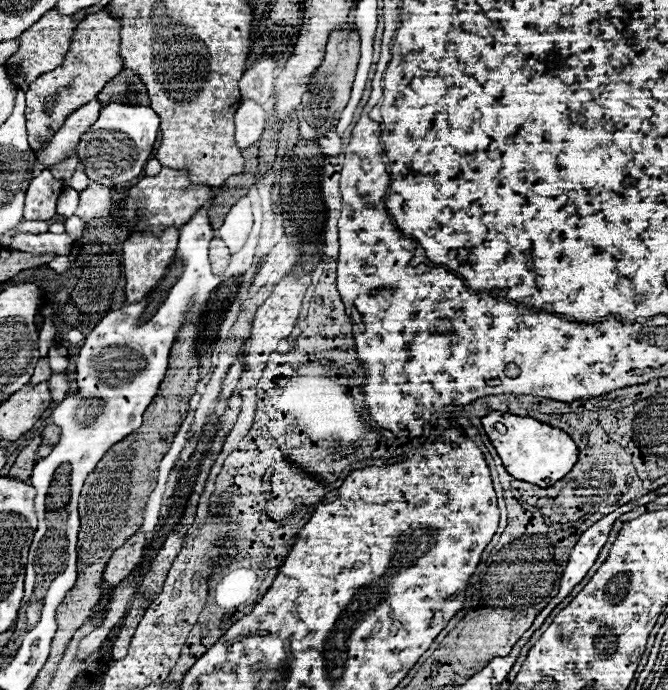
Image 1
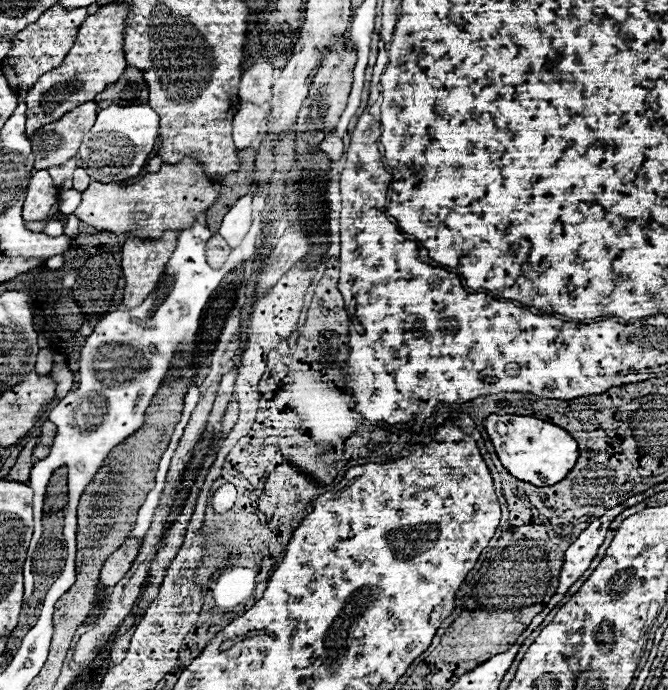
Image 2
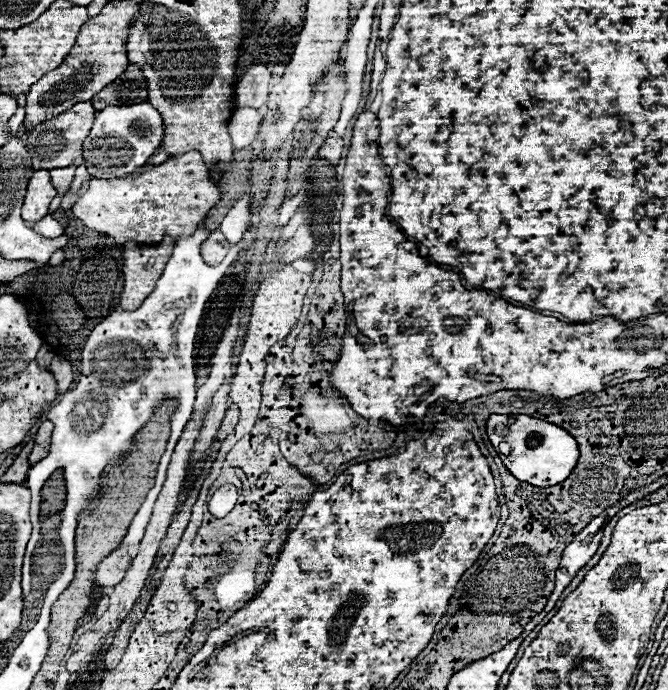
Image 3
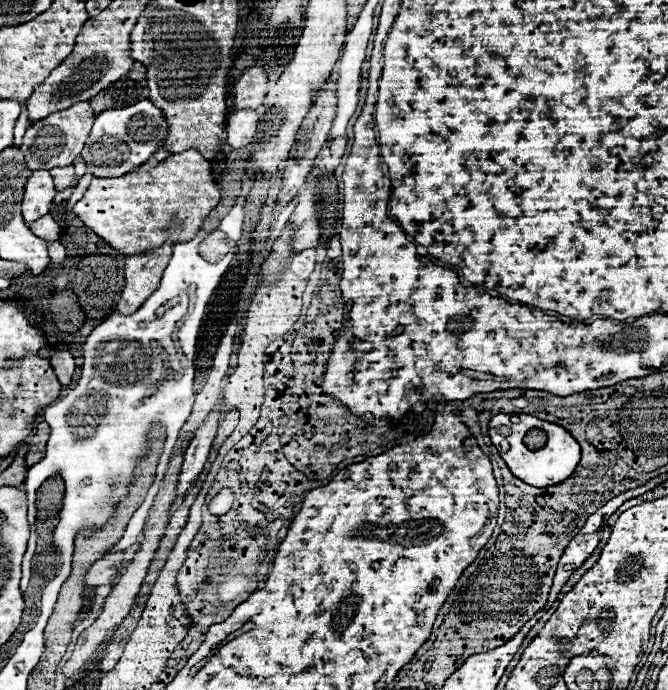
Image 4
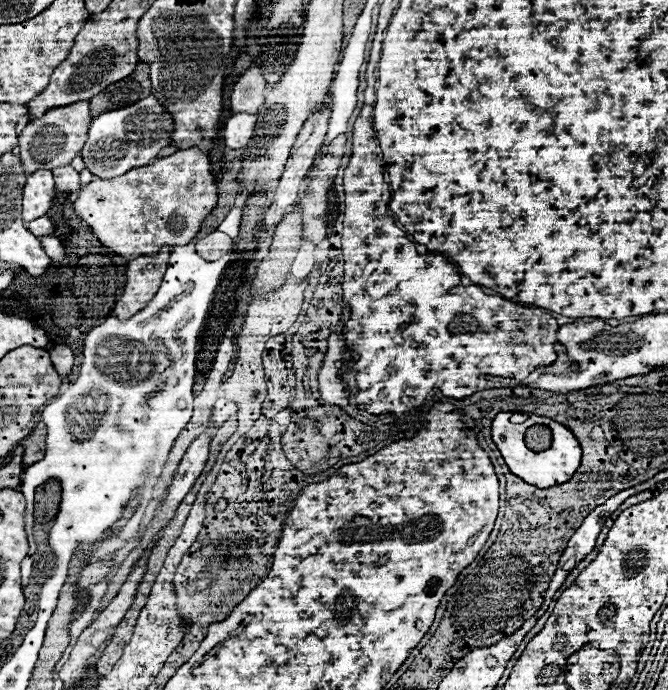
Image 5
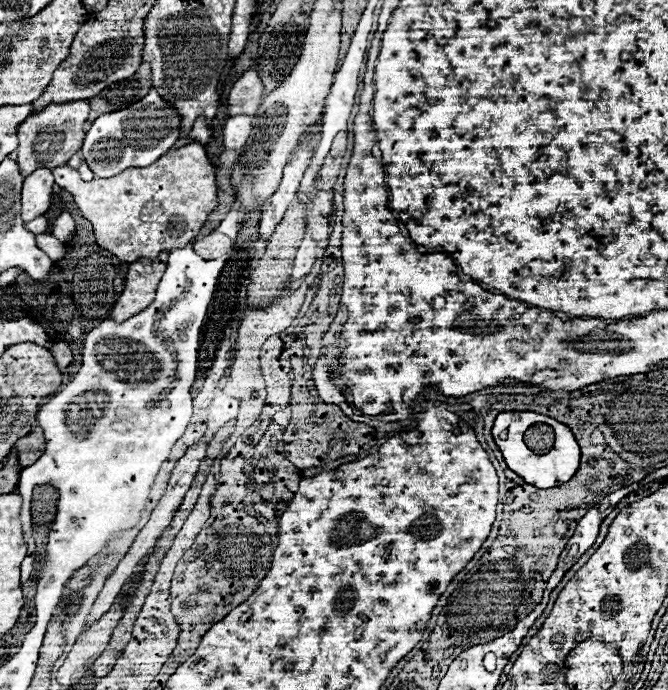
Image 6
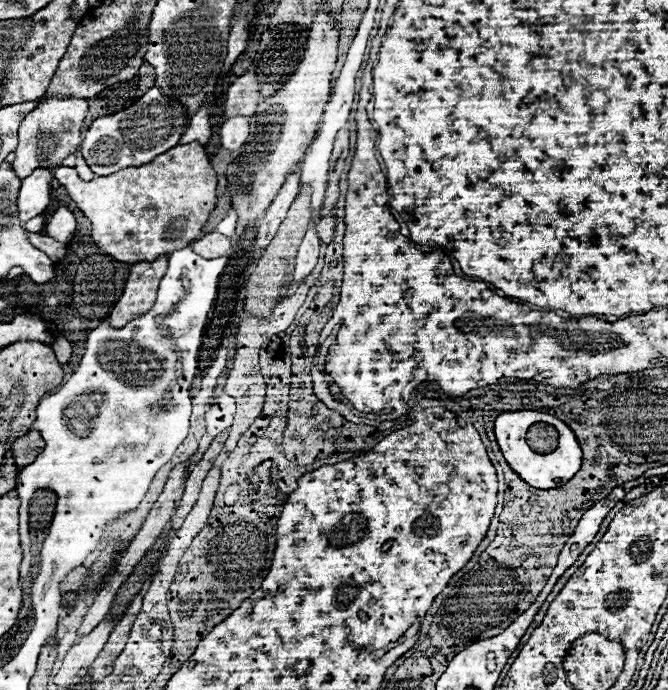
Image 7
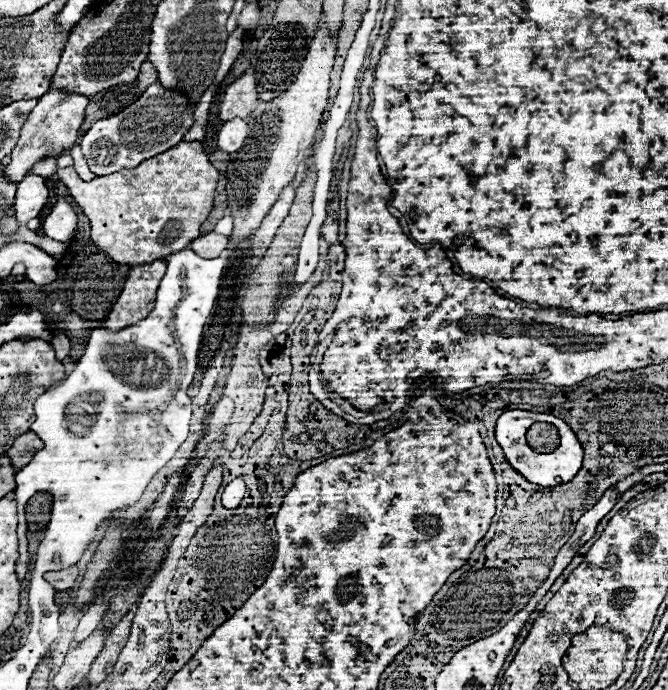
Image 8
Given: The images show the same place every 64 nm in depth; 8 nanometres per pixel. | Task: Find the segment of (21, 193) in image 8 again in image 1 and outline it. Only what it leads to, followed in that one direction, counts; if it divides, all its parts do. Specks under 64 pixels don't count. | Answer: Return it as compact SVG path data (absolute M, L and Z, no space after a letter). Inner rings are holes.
M42 170L32 178L26 190L24 220L50 220L56 214L56 200L62 192L62 184L54 180L48 170Z

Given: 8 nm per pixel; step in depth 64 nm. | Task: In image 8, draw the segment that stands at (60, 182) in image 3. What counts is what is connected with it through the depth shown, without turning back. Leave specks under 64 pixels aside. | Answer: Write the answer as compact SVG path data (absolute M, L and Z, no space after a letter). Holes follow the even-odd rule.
M194 140L194 142L180 142L178 146L154 158L144 160L140 166L132 170L124 168L110 176L98 176L90 182L80 180L72 166L58 170L58 176L60 176L60 182L64 182L66 188L70 190L70 196L80 206L80 210L90 218L94 244L102 252L106 252L114 262L138 266L138 264L150 264L154 260L164 260L166 256L188 248L188 244L194 238L198 238L202 222L212 212L216 182L220 174L210 164L208 156L202 150L202 144Z

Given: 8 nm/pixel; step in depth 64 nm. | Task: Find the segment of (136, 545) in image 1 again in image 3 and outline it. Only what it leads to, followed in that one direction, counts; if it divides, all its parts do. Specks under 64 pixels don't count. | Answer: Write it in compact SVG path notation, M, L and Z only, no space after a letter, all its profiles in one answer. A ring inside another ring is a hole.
M116 548L114 552L110 552L98 566L94 572L94 582L98 586L116 586L126 572L126 566L130 566L130 548Z

